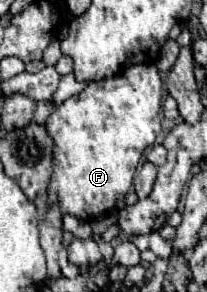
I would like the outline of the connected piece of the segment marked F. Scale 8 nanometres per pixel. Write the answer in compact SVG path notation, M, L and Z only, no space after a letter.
M143 63L127 67L111 79L93 81L79 95L73 95L65 103L61 103L45 123L47 133L53 139L53 173L49 181L47 201L59 203L63 215L69 213L83 221L93 221L101 213L123 205L123 199L133 185L133 175L145 147L153 145L157 133L161 131L161 93L163 83L159 77L159 69L153 63Z

